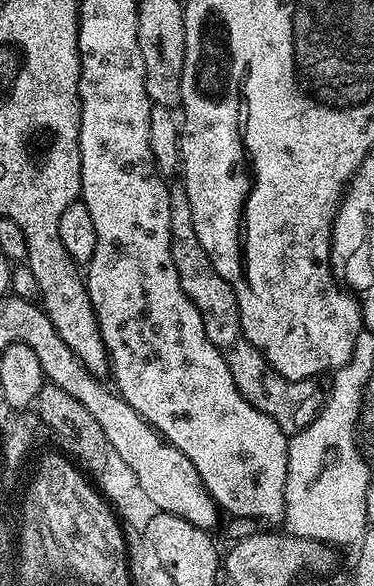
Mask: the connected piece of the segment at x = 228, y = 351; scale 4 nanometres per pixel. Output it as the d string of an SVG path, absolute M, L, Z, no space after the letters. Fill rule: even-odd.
M171 183L170 189L170 249L172 262L176 262L176 270L180 274L180 286L184 286L184 294L194 301L196 310L200 310L200 318L204 318L206 337L222 352L222 357L228 362L228 370L232 370L232 382L240 390L240 394L256 410L268 414L280 426L280 430L293 434L304 430L316 417L322 408L324 399L323 385L318 385L317 379L289 380L279 372L270 369L270 364L248 342L242 333L240 310L236 302L236 294L220 274L212 266L208 254L200 246L200 238L192 226L192 210L188 202L185 183Z

